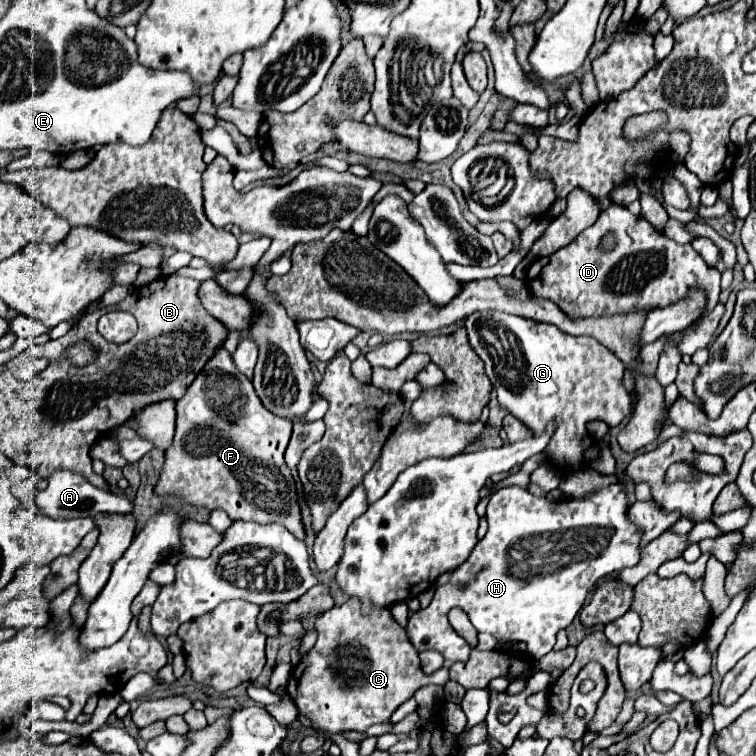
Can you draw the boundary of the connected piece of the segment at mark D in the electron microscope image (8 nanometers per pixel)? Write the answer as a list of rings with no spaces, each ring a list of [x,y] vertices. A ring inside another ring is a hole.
[[[612,204],[572,244],[538,258],[526,272],[526,284],[532,292],[552,292],[552,300],[570,318],[588,318],[626,314],[648,306],[670,306],[682,300],[694,286],[706,290],[708,310],[712,310],[720,294],[720,272],[710,270],[690,244],[676,244],[642,216],[634,216],[624,206]],[[606,234],[612,234],[616,240],[612,250],[600,248]]]

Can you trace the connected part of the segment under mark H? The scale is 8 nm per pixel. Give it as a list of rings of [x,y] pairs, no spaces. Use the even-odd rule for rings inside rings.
[[[624,482],[610,484],[584,498],[564,498],[554,504],[546,498],[532,496],[518,486],[500,488],[496,494],[492,494],[486,506],[486,536],[476,544],[470,558],[452,572],[450,580],[442,586],[436,586],[430,606],[414,612],[408,618],[406,630],[410,642],[418,652],[438,650],[448,662],[468,660],[472,648],[464,638],[456,634],[456,630],[448,622],[450,608],[462,608],[478,630],[478,650],[494,650],[494,646],[504,638],[526,642],[528,656],[532,660],[542,658],[554,648],[556,634],[570,626],[570,622],[584,604],[586,594],[600,578],[612,572],[620,572],[624,568],[632,568],[640,562],[642,530],[628,522],[628,508],[630,504],[626,498]],[[514,564],[520,564],[520,578],[512,574]],[[466,582],[466,590],[460,590],[460,586]]]

